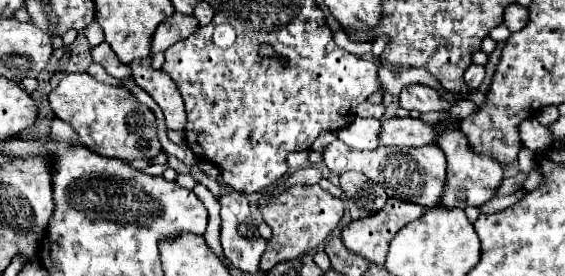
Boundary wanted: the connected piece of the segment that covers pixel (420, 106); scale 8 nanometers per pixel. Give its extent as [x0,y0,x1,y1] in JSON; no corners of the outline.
[399,83,451,113]

